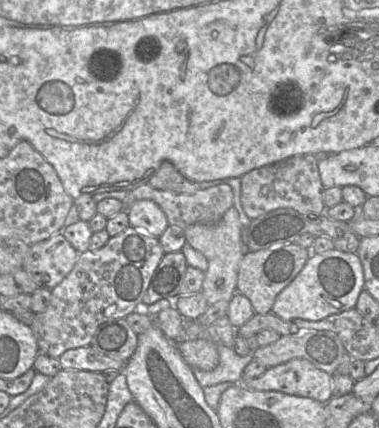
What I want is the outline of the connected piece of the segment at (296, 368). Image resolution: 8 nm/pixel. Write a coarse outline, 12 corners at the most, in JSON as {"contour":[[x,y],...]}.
{"contour":[[300,358],[242,384],[326,404],[333,376]]}

